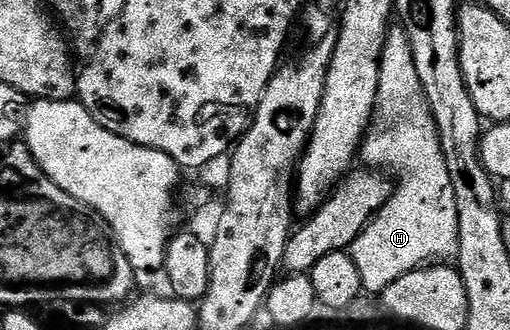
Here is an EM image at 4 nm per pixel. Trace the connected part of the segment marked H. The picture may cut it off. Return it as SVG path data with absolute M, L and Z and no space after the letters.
M400 26L390 27L383 52L380 54L377 105L373 107L371 125L359 154L362 159L365 157L366 167L376 168L397 177L393 194L387 204L383 204L380 212L369 219L369 223L351 247L353 263L355 268L359 268L362 291L366 295L377 296L407 272L419 270L422 266L436 263L438 260L456 259L459 248L459 211L455 209L455 188L451 188L451 172L447 172L447 160L441 151L439 132L425 99L423 84L419 84L419 72L415 72L410 41Z

